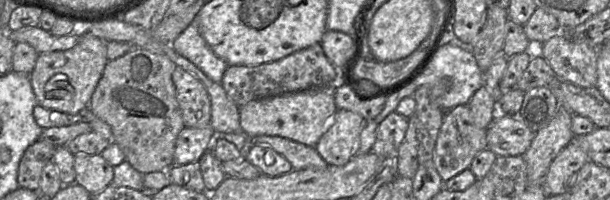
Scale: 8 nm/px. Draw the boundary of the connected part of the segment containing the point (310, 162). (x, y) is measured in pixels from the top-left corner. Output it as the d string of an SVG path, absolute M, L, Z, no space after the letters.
M247 136L252 145L267 144L286 158L293 170L325 169L328 164L315 147L307 146L279 136Z

